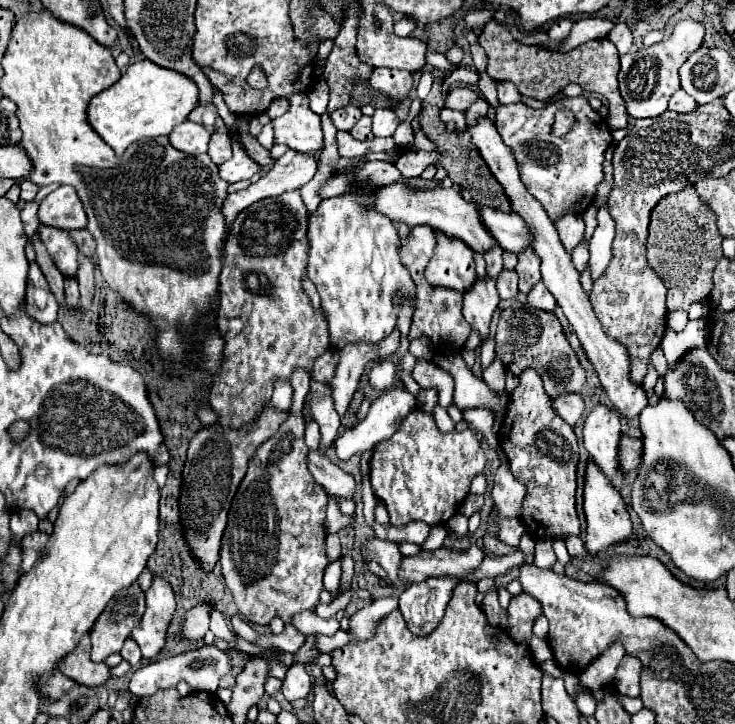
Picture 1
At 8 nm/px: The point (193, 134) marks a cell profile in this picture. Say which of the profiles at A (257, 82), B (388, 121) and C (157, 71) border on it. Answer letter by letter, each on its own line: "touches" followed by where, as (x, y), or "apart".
A: apart
B: apart
C: touches (177, 126)

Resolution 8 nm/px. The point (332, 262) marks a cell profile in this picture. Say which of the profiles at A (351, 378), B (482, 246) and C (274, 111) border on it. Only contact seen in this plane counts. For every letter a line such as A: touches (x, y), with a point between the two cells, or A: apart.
A: touches (367, 342)
B: touches (380, 211)
C: apart

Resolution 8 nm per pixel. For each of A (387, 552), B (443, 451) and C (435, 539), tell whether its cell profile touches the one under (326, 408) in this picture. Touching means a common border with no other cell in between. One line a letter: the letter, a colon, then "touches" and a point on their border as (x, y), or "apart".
A: apart
B: apart
C: apart

